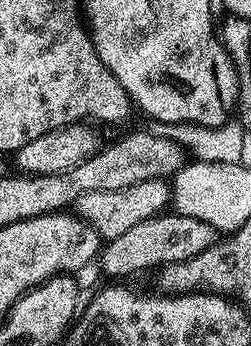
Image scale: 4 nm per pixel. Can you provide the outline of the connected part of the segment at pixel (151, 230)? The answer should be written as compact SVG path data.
M161 213L134 225L121 236L107 240L98 256L98 264L110 277L128 277L154 267L161 268L190 260L215 242L213 228L197 218L177 213Z

